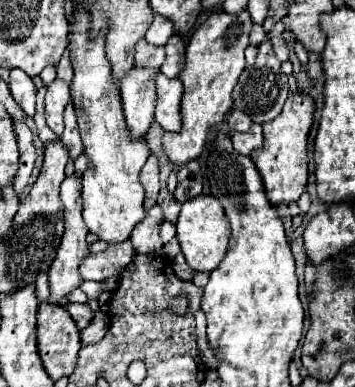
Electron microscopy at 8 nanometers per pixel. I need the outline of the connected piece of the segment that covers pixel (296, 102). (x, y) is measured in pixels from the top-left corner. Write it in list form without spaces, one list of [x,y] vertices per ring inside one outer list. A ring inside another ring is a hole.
[[[291,94],[277,118],[263,124],[265,142],[249,156],[259,170],[265,194],[273,206],[299,200],[307,186],[307,134],[313,124],[315,104],[307,94]]]

